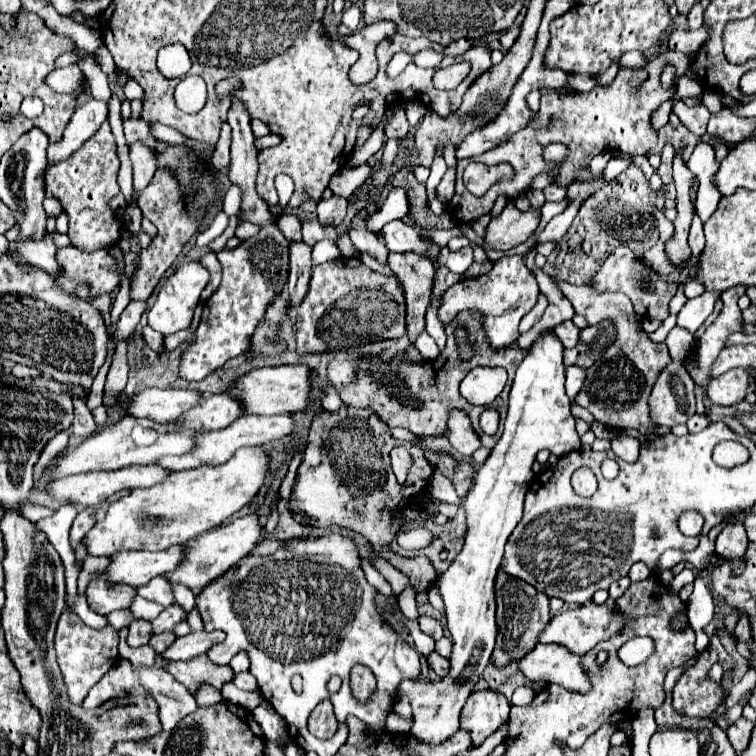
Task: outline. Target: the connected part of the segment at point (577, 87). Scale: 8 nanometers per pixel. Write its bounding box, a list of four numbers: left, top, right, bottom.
[567,74,597,92]

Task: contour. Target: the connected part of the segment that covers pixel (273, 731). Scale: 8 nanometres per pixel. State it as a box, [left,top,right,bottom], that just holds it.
[252,700,286,742]

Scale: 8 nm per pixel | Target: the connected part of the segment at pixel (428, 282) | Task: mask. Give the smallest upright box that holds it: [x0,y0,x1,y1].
[388,254,436,340]

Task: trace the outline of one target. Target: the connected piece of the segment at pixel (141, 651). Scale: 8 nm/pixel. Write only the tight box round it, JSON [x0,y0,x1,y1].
[119,627,156,666]

